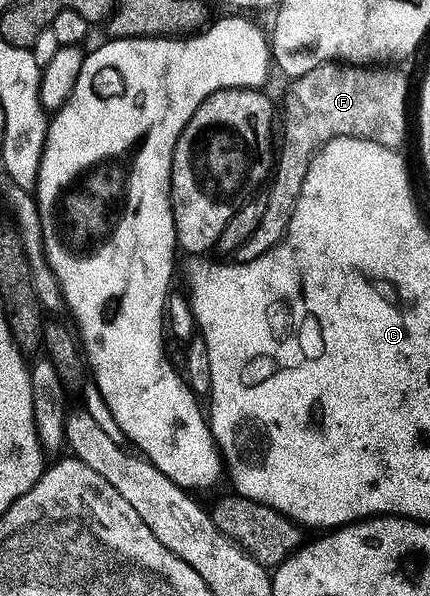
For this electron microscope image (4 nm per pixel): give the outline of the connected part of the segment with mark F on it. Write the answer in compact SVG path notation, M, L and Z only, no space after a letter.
M326 64L289 85L290 93L286 96L286 137L280 140L276 171L269 185L270 196L265 197L264 218L256 234L252 234L252 238L240 246L237 263L256 262L256 258L264 258L277 244L281 244L290 228L292 214L296 214L296 202L304 190L304 178L308 178L308 170L325 144L347 136L402 150L406 144L406 131L412 128L411 117L410 120L406 117L410 84L400 73L390 70L386 66Z

